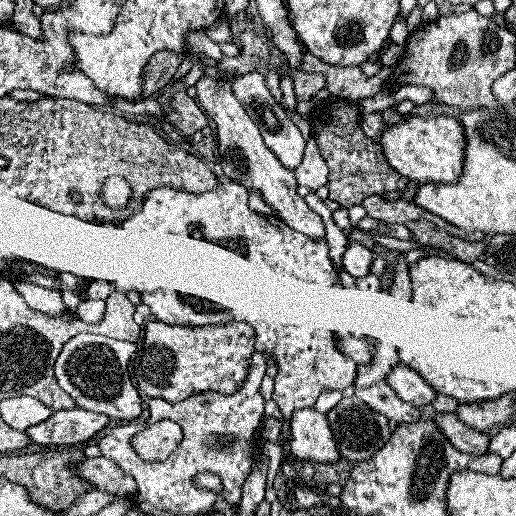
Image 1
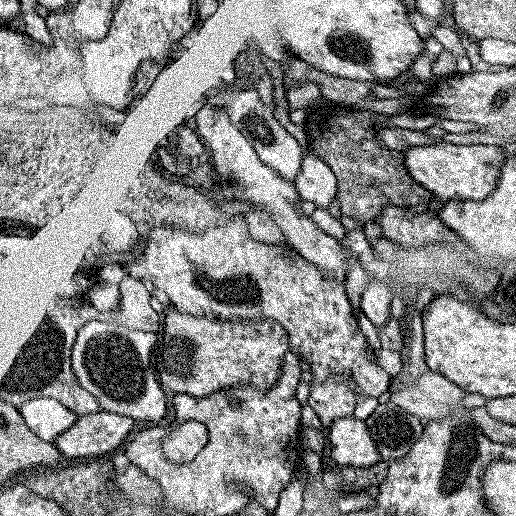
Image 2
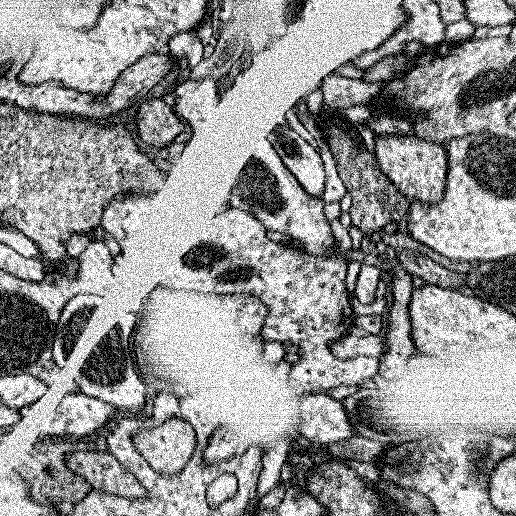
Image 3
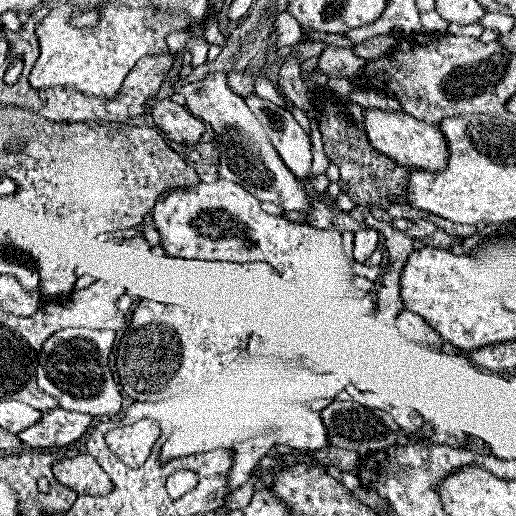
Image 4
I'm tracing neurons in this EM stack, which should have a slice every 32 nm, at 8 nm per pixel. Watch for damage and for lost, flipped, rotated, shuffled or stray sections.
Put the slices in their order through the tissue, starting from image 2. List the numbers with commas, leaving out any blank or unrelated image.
2, 1, 3, 4

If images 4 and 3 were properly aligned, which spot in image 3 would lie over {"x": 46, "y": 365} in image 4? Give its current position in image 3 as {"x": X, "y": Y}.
{"x": 63, "y": 335}

